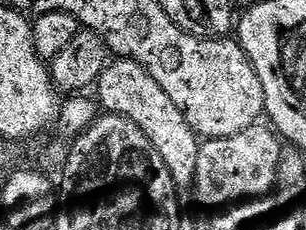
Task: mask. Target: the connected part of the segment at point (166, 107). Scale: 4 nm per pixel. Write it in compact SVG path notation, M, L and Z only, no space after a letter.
M115 58L101 73L96 90L98 90L96 97L101 108L109 114L124 115L134 121L166 161L166 167L170 169L177 190L182 193L186 190L189 192L196 180L200 137L186 121L185 114L167 96L162 85L159 85L158 81L150 75L147 68L134 59Z

